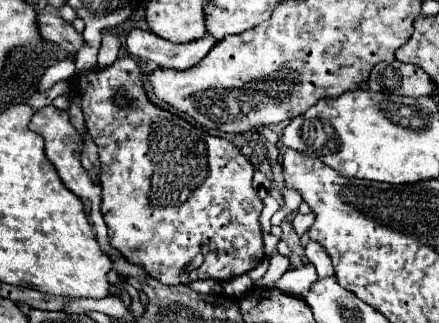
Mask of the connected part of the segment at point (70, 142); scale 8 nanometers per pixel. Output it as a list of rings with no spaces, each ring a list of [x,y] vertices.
[[[44,106],[42,110],[38,110],[38,112],[32,116],[32,120],[30,120],[28,128],[30,128],[32,132],[36,132],[36,134],[40,134],[40,136],[44,138],[44,142],[46,142],[46,156],[48,156],[48,158],[50,158],[50,162],[56,166],[56,172],[58,172],[58,176],[62,178],[62,182],[66,184],[66,188],[68,188],[68,190],[72,190],[76,196],[80,196],[80,198],[84,198],[84,200],[90,200],[92,209],[90,211],[89,218],[90,221],[92,221],[92,226],[100,247],[112,260],[112,269],[116,270],[118,274],[122,276],[135,277],[140,281],[145,280],[148,275],[144,272],[142,266],[129,263],[110,245],[107,226],[104,222],[102,213],[100,212],[100,194],[102,194],[102,190],[100,190],[100,186],[94,182],[94,178],[92,178],[92,176],[82,168],[82,164],[80,164],[82,136],[80,136],[80,132],[72,126],[68,112],[66,112],[66,110],[60,110],[60,108],[56,108],[56,106]]]

